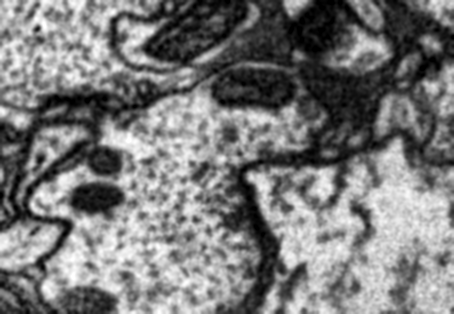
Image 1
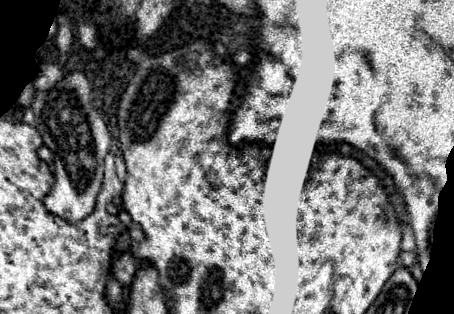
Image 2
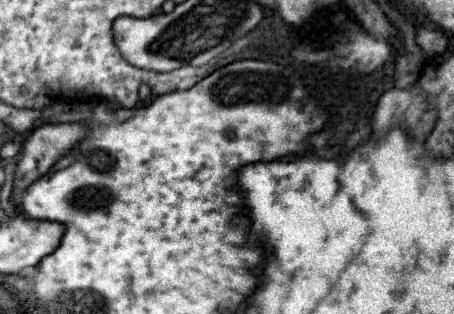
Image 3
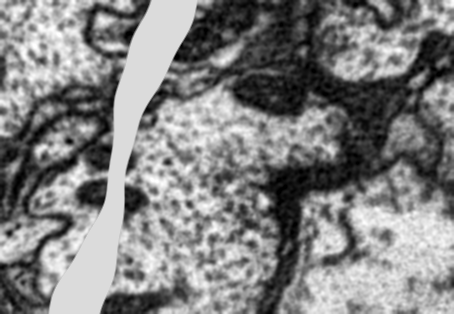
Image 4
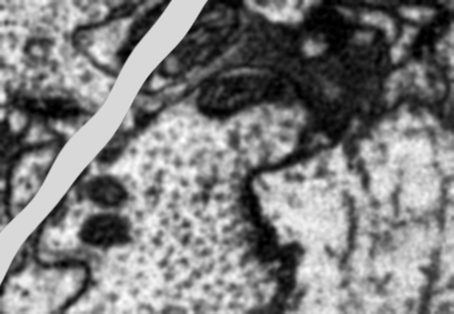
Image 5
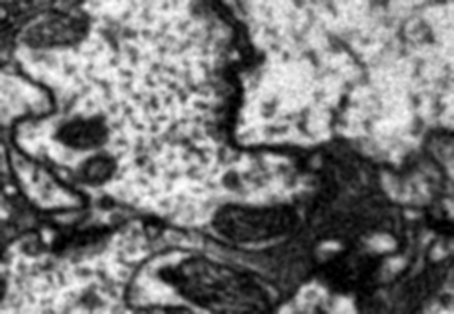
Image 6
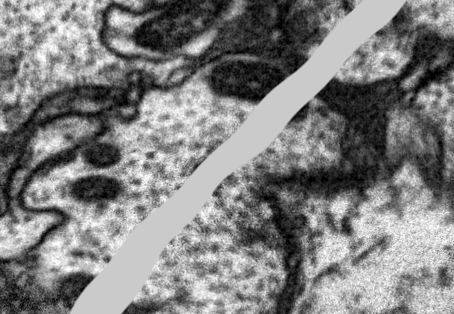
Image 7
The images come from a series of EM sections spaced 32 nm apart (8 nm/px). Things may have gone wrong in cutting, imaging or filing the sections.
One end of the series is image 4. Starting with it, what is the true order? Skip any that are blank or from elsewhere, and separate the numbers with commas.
4, 7, 2, 1, 3, 6, 5

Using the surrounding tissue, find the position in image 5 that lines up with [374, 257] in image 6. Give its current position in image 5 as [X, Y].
[350, 26]

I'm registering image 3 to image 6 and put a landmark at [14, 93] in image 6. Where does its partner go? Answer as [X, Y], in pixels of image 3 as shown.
[25, 247]

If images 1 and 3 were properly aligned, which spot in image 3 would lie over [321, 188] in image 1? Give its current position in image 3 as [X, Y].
[321, 188]

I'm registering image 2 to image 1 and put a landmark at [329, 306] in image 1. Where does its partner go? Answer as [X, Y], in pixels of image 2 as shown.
[424, 117]

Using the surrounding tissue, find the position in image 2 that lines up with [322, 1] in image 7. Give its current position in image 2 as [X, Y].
[106, 4]

